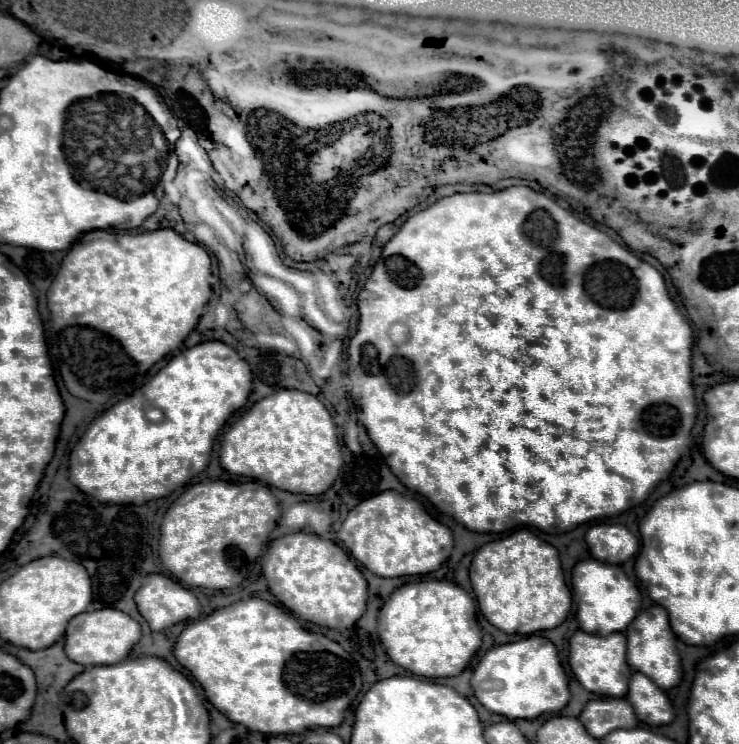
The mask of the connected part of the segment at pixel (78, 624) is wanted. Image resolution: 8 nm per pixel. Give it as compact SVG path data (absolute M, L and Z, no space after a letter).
M103 608L103 610L79 614L69 622L65 634L65 654L73 662L83 666L117 664L123 658L127 658L127 654L139 642L139 638L141 638L141 626L137 620L133 620L129 614L121 610Z

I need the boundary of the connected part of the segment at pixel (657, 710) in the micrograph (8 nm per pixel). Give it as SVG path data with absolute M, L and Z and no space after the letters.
M641 672L631 676L627 700L631 702L637 718L647 726L663 726L673 720L673 706L667 694Z

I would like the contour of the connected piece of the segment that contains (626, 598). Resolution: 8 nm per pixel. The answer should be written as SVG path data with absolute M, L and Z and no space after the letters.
M595 558L581 560L571 574L571 588L574 602L577 602L576 618L583 632L607 636L611 632L623 632L635 618L641 594L637 586L627 578L621 566L603 564Z

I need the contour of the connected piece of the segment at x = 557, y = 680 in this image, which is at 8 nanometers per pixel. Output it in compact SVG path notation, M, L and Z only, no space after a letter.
M527 636L487 650L473 672L471 688L489 712L507 716L509 720L531 720L545 712L559 712L569 700L567 676L561 668L557 648L543 636Z

